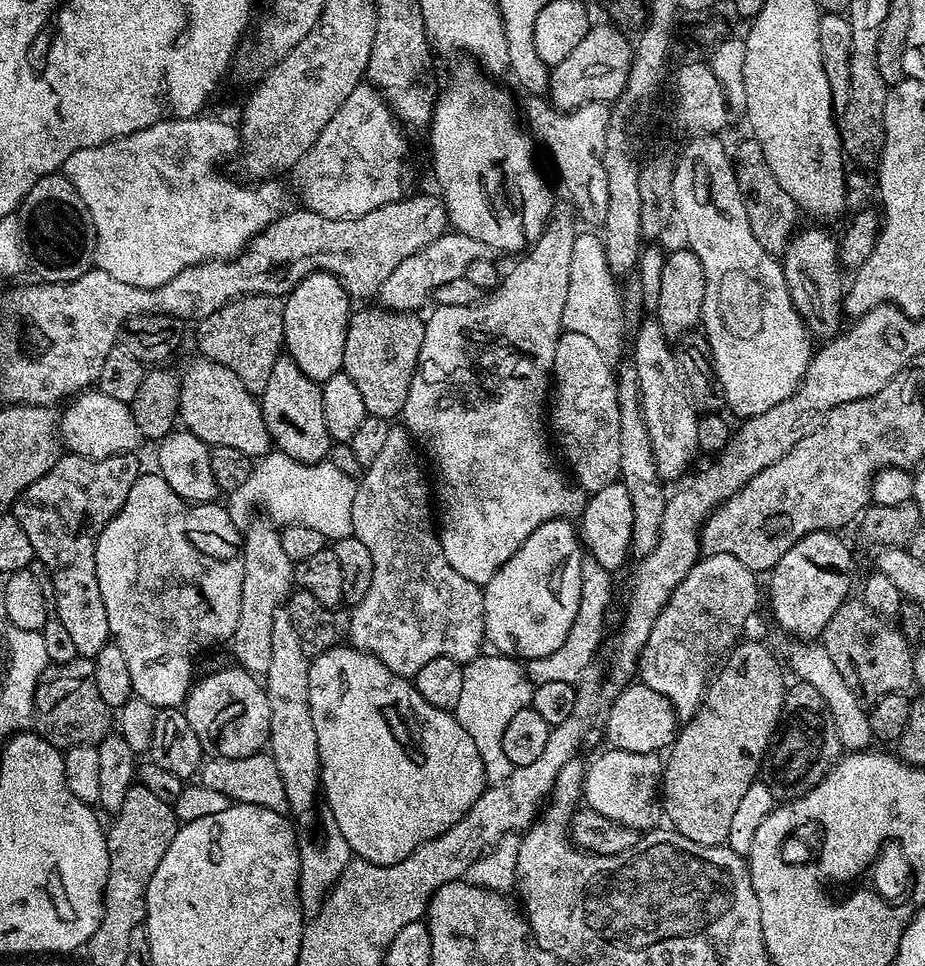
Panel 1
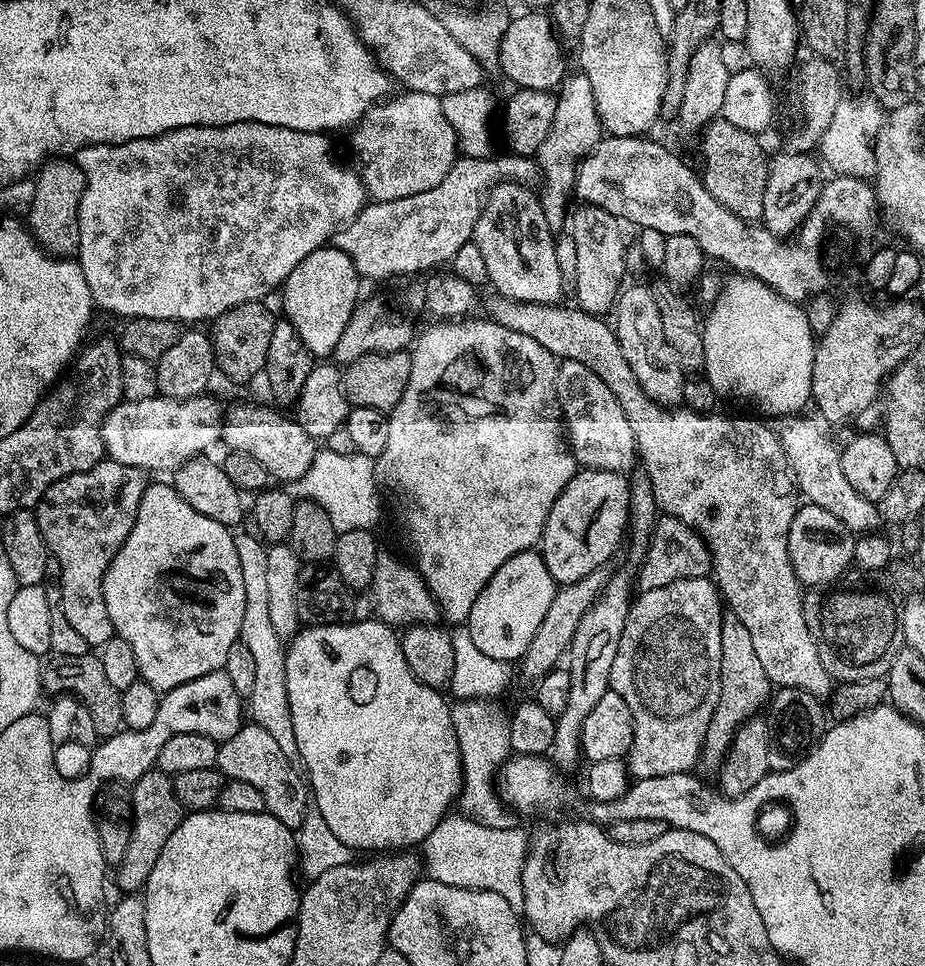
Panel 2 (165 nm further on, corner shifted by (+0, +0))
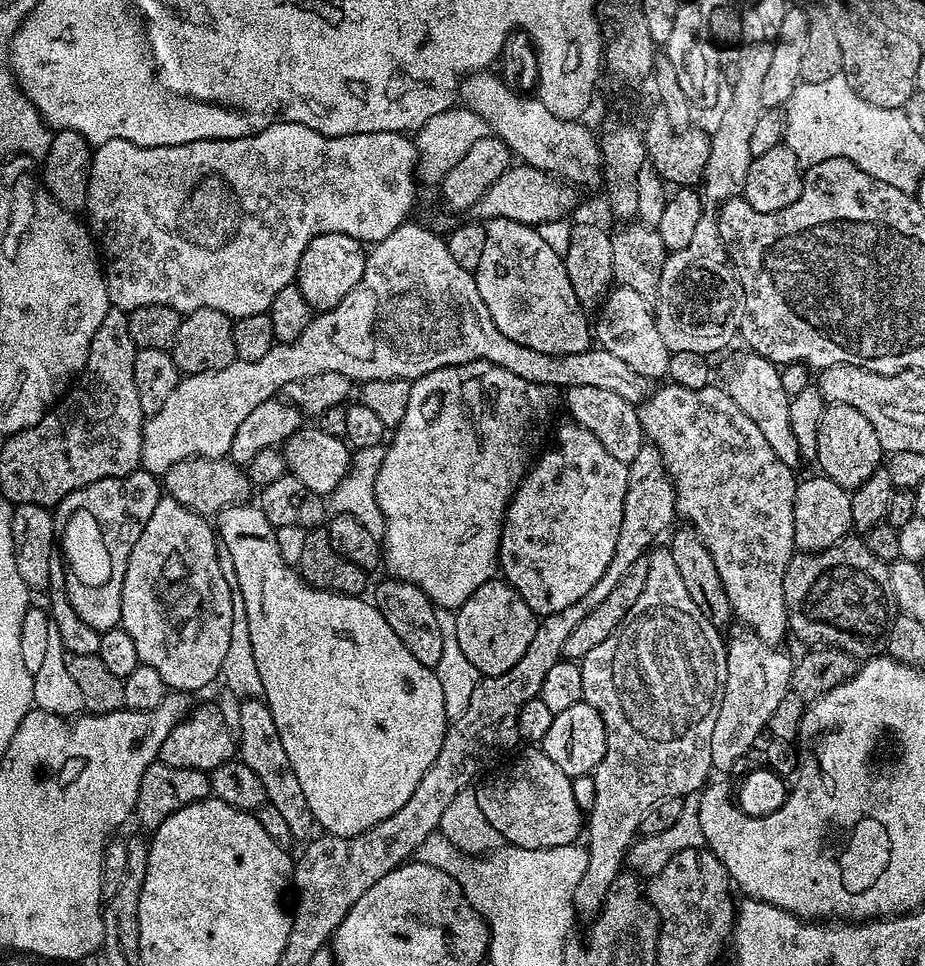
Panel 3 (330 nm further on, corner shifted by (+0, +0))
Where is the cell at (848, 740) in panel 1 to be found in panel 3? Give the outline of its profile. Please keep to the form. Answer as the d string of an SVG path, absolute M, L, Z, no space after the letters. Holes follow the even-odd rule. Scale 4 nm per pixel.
M676 383L665 385L665 388L657 387L641 402L636 413L647 443L658 450L664 470L672 480L676 491L676 515L700 535L706 550L710 550L710 558L714 558L714 566L718 566L718 578L722 578L722 586L726 586L726 598L730 598L735 619L758 634L762 642L779 645L779 640L790 632L784 579L786 566L790 566L790 558L797 551L794 542L797 473L770 450L770 442L766 442L762 430L742 414L738 402L734 402L723 387L690 390Z

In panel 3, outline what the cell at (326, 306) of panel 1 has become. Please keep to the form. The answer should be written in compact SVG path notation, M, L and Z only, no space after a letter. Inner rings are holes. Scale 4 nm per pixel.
M322 234L314 238L306 250L302 250L294 283L302 290L302 298L306 298L306 302L310 302L317 313L325 312L338 306L338 302L342 302L342 298L346 298L346 294L358 286L365 259L366 248L361 241L346 234Z

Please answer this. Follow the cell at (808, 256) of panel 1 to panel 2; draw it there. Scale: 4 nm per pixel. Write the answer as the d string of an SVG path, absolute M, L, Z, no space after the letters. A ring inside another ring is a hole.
M791 151L780 152L769 159L766 190L762 194L762 223L781 238L791 237L799 229L810 210L814 210L814 202L818 202L820 191L826 183L825 177L820 177L821 165L815 160L816 165L809 153Z

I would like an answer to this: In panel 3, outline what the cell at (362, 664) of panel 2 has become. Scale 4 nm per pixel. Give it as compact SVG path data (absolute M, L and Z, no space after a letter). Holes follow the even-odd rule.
M252 502L243 504L231 504L229 508L223 508L218 514L220 520L220 528L218 524L218 540L224 544L227 550L230 550L230 555L234 560L234 569L237 575L237 580L234 583L234 588L241 592L243 605L246 606L246 617L249 622L250 630L250 645L254 654L254 661L258 666L259 677L262 682L262 699L267 704L270 714L274 714L274 726L278 726L278 738L282 738L282 750L286 750L286 758L290 758L290 766L294 766L294 775L298 777L298 782L302 785L302 794L306 794L306 806L310 806L310 814L313 821L317 825L320 824L325 833L330 836L357 836L366 830L370 830L378 822L382 822L386 818L390 818L390 814L398 814L398 810L402 810L402 806L406 806L406 802L410 802L410 794L414 794L414 790L418 790L418 782L422 782L422 774L426 774L426 770L430 770L430 766L434 762L434 758L438 758L438 750L442 750L442 742L444 736L448 733L450 727L450 719L446 714L446 705L443 701L442 687L435 671L426 666L422 666L422 662L418 662L418 658L414 658L414 654L410 654L410 650L406 650L406 646L402 646L402 642L398 639L398 634L394 634L394 630L390 630L390 622L386 622L386 618L381 614L375 603L371 599L361 598L358 596L343 596L342 594L334 594L326 590L318 590L312 588L303 578L299 571L293 565L286 563L282 558L282 554L278 550L278 538L276 537L276 529L272 527L272 523L266 518L263 508Z

